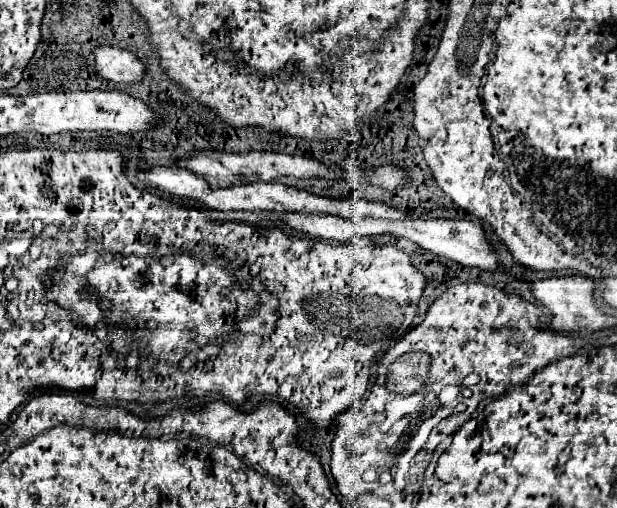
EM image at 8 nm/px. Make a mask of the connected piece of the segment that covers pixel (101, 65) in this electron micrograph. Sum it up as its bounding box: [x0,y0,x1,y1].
[94,47,146,83]

